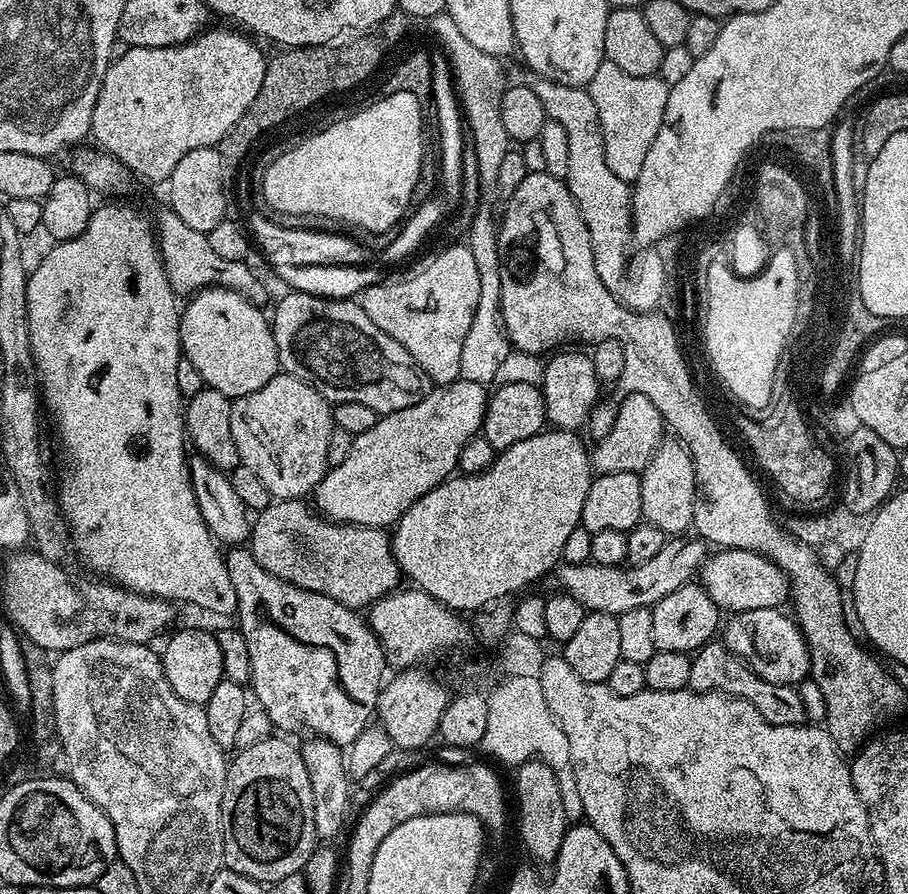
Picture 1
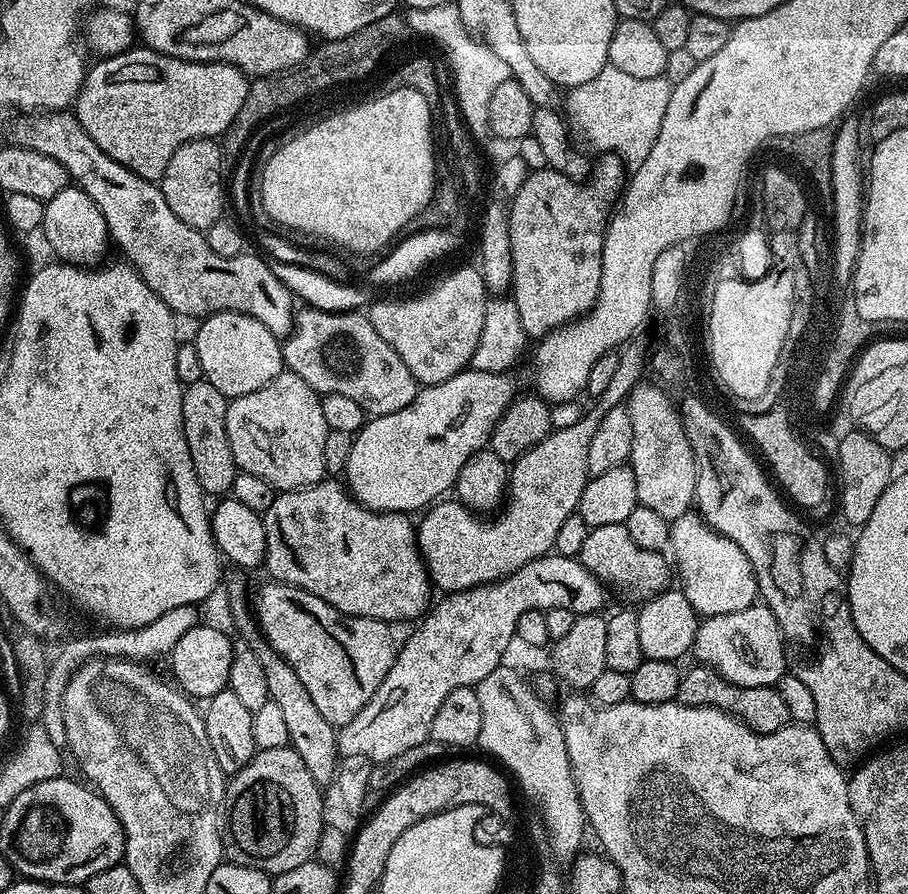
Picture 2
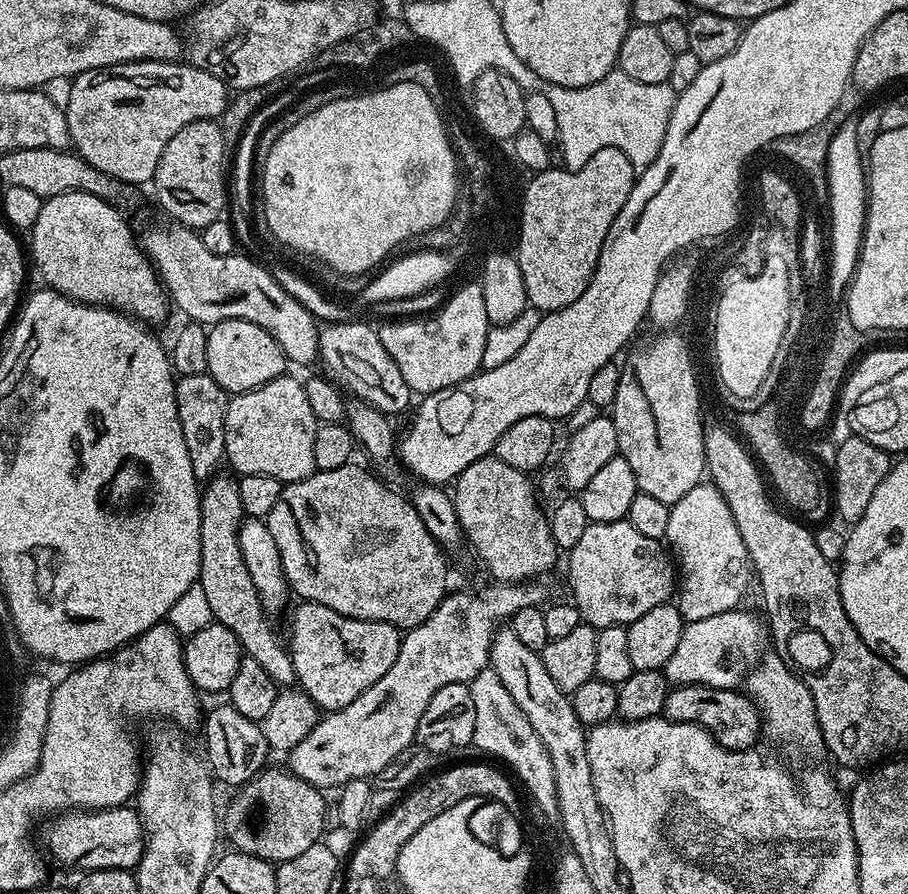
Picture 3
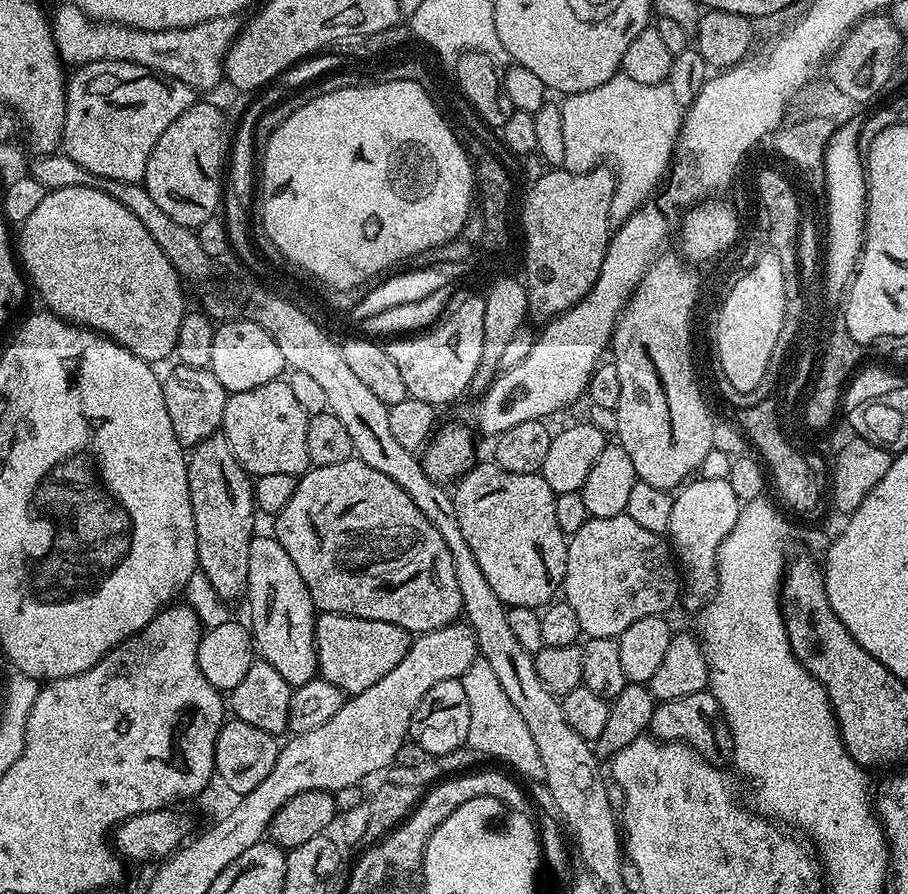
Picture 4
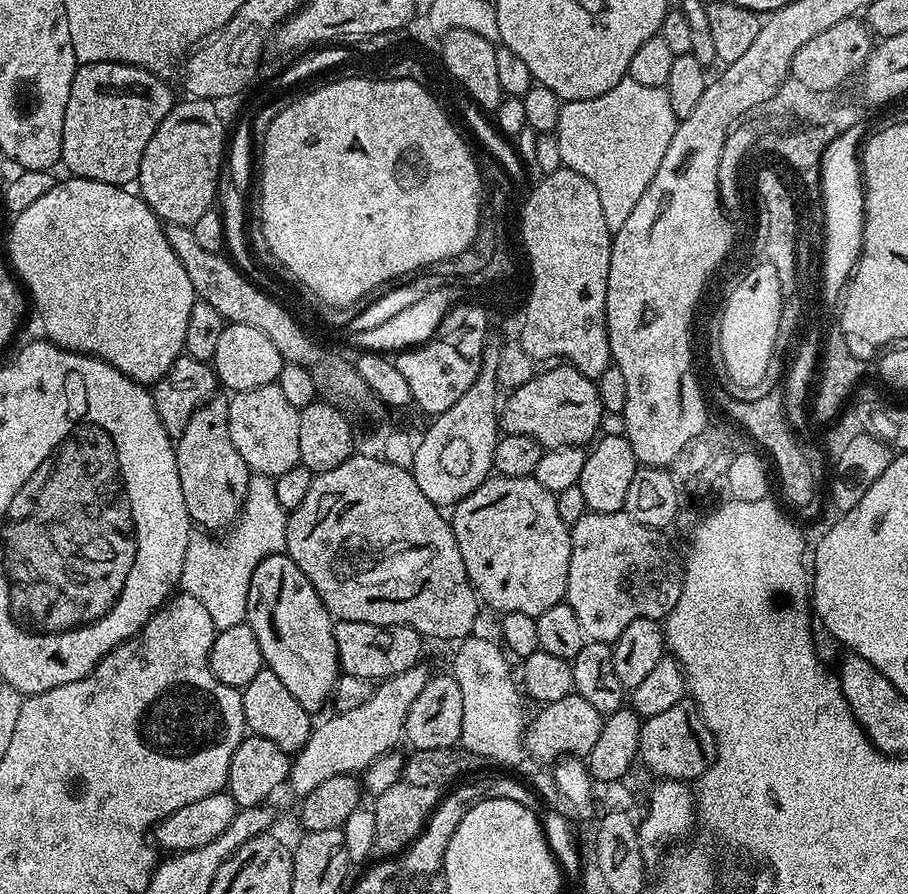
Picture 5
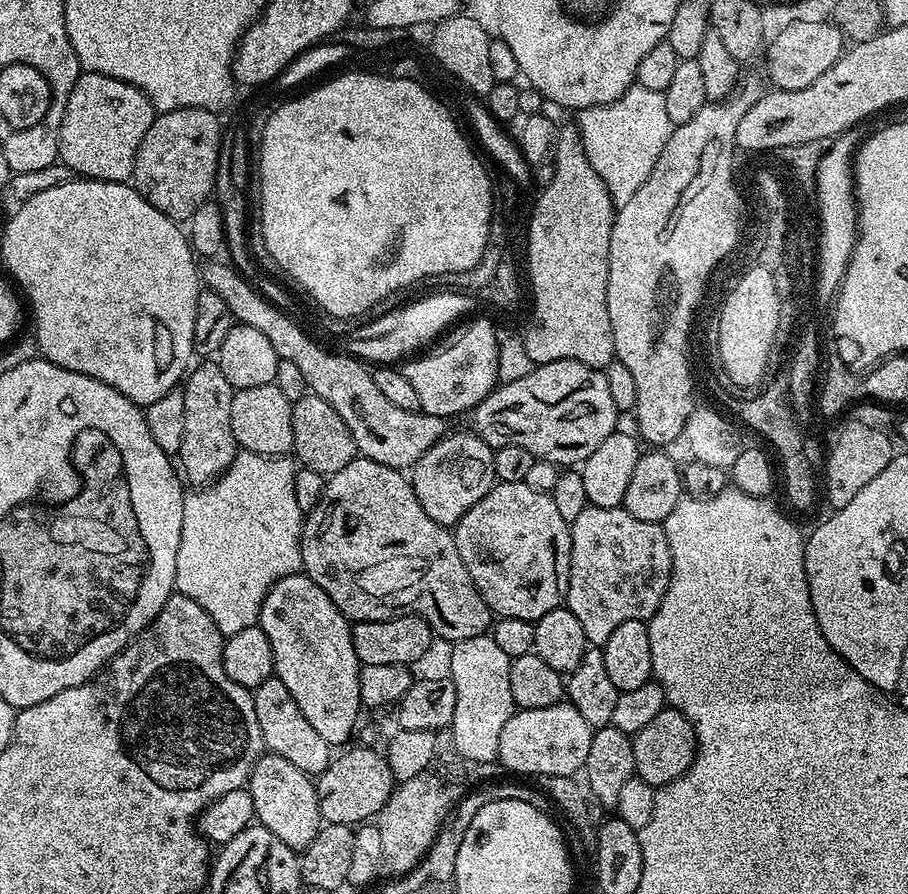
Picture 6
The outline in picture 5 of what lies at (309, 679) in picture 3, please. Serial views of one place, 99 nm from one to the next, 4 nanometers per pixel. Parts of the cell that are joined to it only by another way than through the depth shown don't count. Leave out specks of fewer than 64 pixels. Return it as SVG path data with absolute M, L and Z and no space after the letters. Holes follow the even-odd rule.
M341 620L336 624L336 645L340 659L340 671L345 676L366 678L373 682L389 680L421 663L425 641L419 632L405 624L374 626L370 622Z

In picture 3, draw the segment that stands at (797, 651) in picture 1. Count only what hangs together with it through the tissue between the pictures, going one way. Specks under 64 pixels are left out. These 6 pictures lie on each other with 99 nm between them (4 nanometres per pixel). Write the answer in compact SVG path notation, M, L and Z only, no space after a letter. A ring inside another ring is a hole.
M740 611L685 623L682 638L678 638L678 646L662 670L669 685L709 684L715 688L735 689L739 685L736 683L747 677L753 665L765 655L766 628L759 615Z

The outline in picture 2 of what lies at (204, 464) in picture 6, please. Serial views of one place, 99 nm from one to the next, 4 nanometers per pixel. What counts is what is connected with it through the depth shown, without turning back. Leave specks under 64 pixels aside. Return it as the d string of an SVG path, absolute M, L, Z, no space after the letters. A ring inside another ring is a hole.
M232 580L228 584L228 608L232 611L232 620L241 632L243 639L252 647L254 654L258 654L258 663L266 674L266 690L268 699L272 700L282 710L282 718L286 721L288 744L296 751L298 758L306 762L306 770L310 770L310 778L321 786L331 785L336 779L338 767L338 753L336 751L337 729L314 706L314 698L306 691L306 686L298 679L298 674L290 664L282 659L277 652L268 645L267 640L260 635L258 625L250 611L250 600L244 597L244 584L240 580Z

